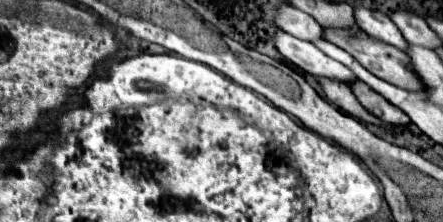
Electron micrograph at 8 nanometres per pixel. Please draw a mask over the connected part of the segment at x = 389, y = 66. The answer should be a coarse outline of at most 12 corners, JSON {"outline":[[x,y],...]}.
{"outline":[[327,27],[343,47],[367,71],[397,87],[421,87],[401,49],[361,29]]}

